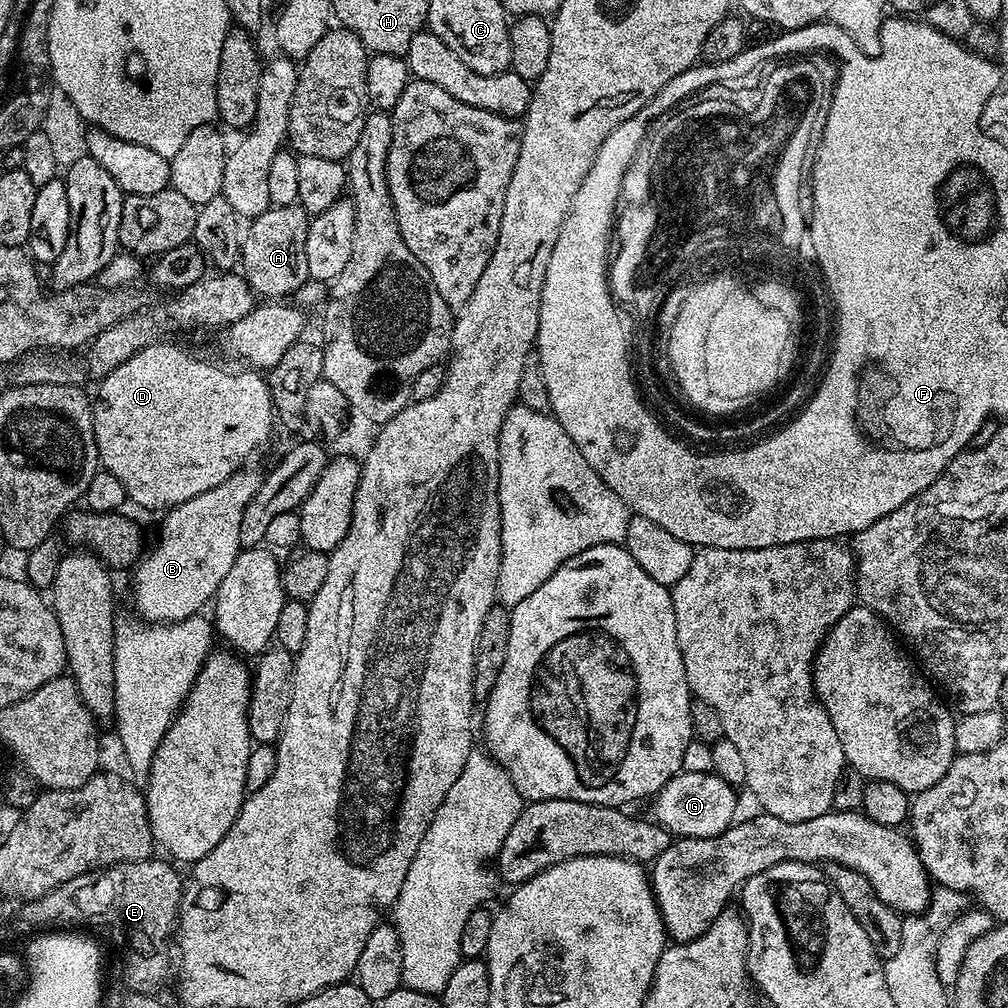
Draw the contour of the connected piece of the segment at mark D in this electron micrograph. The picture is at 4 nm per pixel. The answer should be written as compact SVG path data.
M165 342L149 343L144 349L122 362L108 376L99 381L96 396L92 400L92 429L94 430L94 442L100 455L100 463L103 471L114 474L122 486L126 486L126 494L129 501L140 508L177 508L182 502L190 502L198 494L226 482L235 472L241 471L249 463L248 460L268 440L272 432L272 420L274 424L274 409L272 407L272 395L268 389L267 379L256 370L240 370L244 372L227 372L208 360L203 360L196 352L183 348L180 344L164 344Z

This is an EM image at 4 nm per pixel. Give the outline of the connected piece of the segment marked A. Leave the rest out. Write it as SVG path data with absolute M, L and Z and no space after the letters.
M299 202L290 206L269 206L265 212L251 221L252 224L242 236L239 248L239 263L244 263L242 275L248 280L257 293L265 292L268 298L284 298L293 290L309 281L306 270L306 238L308 237L308 211Z

